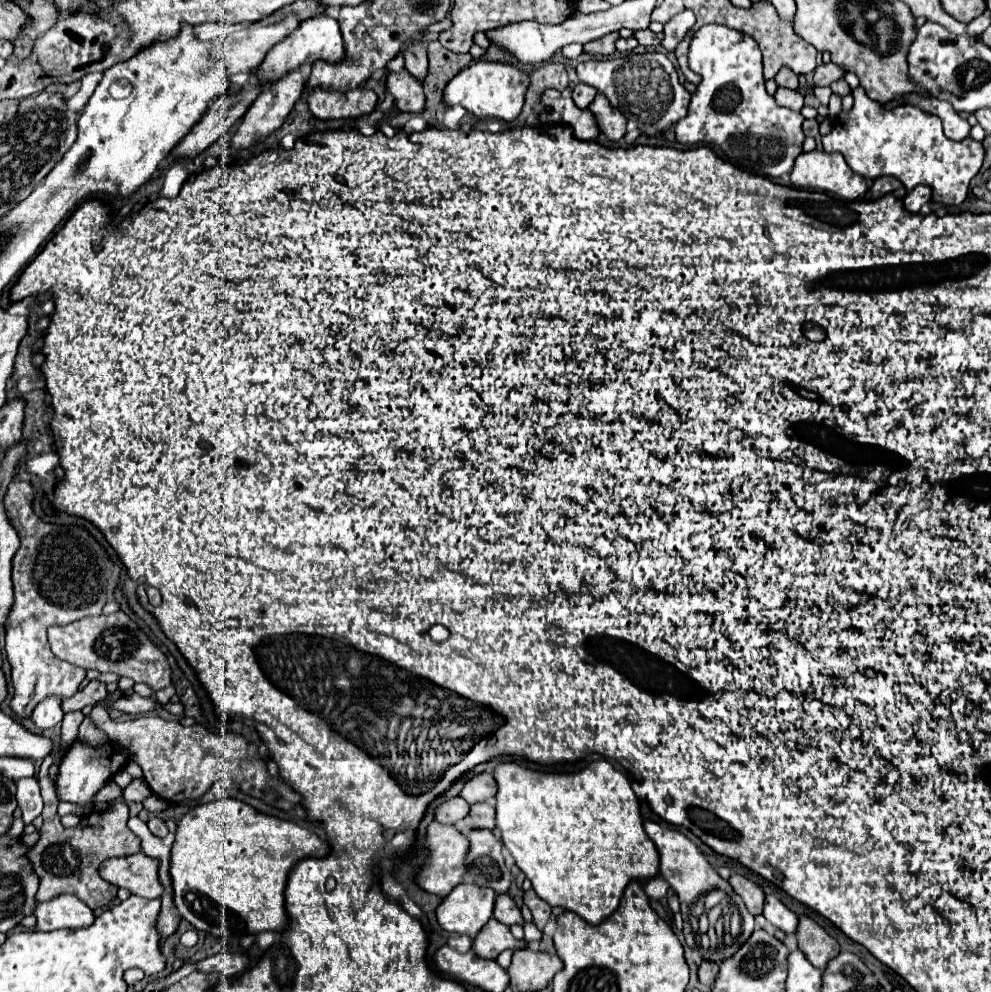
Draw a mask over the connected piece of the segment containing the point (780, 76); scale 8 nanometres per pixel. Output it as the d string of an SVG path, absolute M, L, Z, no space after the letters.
M782 68L778 74L776 74L776 84L778 86L784 86L784 88L798 88L798 80L796 80L796 74L790 70L790 68Z

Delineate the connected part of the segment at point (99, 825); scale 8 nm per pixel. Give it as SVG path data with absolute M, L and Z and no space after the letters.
M52 752L48 758L44 758L40 772L38 772L38 784L42 790L42 800L44 800L44 824L40 828L40 838L28 852L28 860L34 868L34 872L40 878L40 888L36 894L38 902L46 902L58 894L76 894L86 906L92 910L102 908L110 904L116 898L118 888L104 882L98 876L98 864L108 860L108 858L120 858L120 856L130 856L140 852L140 838L132 834L132 830L126 826L128 822L128 808L124 802L116 800L112 810L108 812L90 812L84 814L78 826L74 828L64 828L60 824L60 816L56 814L56 796L54 796L54 782L48 778L48 768L52 764L60 763L62 756L58 752Z

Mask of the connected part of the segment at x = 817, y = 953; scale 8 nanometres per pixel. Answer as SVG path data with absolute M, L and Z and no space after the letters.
M808 916L798 918L796 936L798 936L798 948L804 952L808 962L820 970L824 970L824 966L840 952L838 942Z

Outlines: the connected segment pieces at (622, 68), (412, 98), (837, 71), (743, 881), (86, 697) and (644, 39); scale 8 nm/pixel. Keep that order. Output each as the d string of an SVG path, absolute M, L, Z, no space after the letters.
M634 54L616 60L588 60L576 66L578 78L606 94L610 104L620 108L628 118L638 118L638 128L648 136L658 136L668 126L676 124L688 112L690 92L680 84L678 72L666 54Z
M406 68L398 72L388 74L388 92L394 94L396 106L402 112L422 112L424 110L424 92L422 82L418 78L412 78Z
M834 62L818 66L814 72L813 80L816 87L830 86L834 80L838 80L838 78L842 78L846 74L842 70L842 66L836 66Z
M732 874L728 882L734 888L734 892L744 900L744 904L746 904L746 908L748 908L748 912L752 916L762 914L762 908L764 908L764 892L762 892L760 886L756 886L746 876L740 876L740 874Z
M92 680L84 690L76 692L72 698L66 698L62 702L62 710L64 712L74 712L74 710L82 710L84 706L94 706L98 702L102 702L108 696L106 692L106 684Z
M646 28L646 30L636 30L634 36L638 38L638 42L640 42L642 46L654 46L654 44L660 44L660 38L658 38L650 28Z

